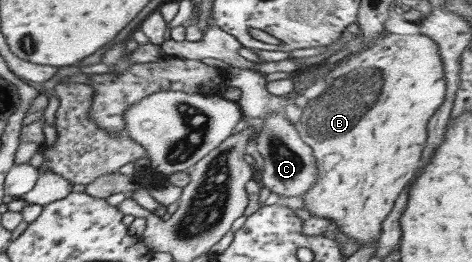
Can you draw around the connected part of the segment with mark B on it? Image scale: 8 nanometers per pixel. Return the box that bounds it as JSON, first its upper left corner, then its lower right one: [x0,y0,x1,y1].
[295,33,446,246]

